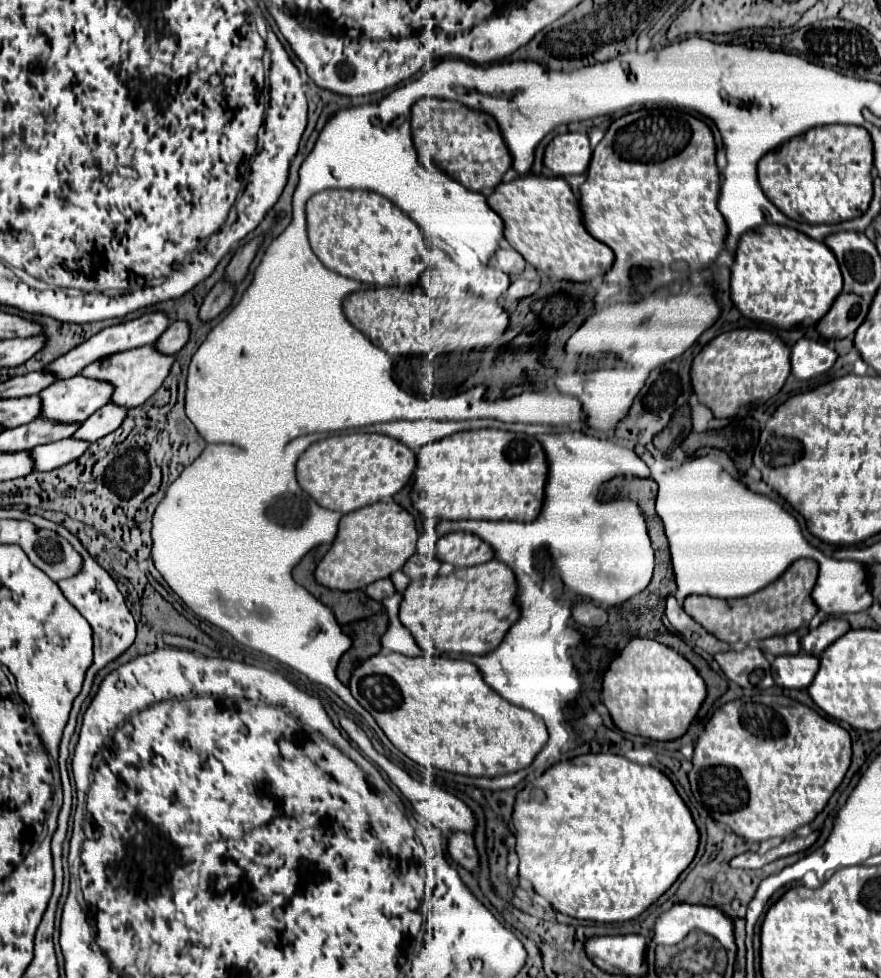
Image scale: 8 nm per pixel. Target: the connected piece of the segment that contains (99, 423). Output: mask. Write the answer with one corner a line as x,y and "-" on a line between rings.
107,403
105,407
101,407
101,411
95,411
87,421
83,421
81,427
73,433
73,437
93,443
115,431
125,419
125,415
127,415
125,407
115,407
113,403

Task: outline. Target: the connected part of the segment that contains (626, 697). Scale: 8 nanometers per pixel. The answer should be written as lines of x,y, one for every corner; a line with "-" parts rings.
631,639
609,663
601,689
601,701
621,731
657,741
681,737
695,719
705,695
705,683
695,667
653,639

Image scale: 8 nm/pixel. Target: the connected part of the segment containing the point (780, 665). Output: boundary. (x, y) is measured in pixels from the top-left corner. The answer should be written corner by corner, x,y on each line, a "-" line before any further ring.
807,653
779,655
773,661
773,679
779,687
805,689
811,685
815,673
819,671
819,659

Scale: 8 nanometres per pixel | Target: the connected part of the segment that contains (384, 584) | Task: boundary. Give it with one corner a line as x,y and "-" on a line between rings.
381,579
381,581
371,583
371,585
365,589
365,593
367,593
367,597
371,597
371,599
375,599
375,601
383,601
385,597
391,597
391,595
395,593
395,587
393,587
393,583
391,583
389,579

